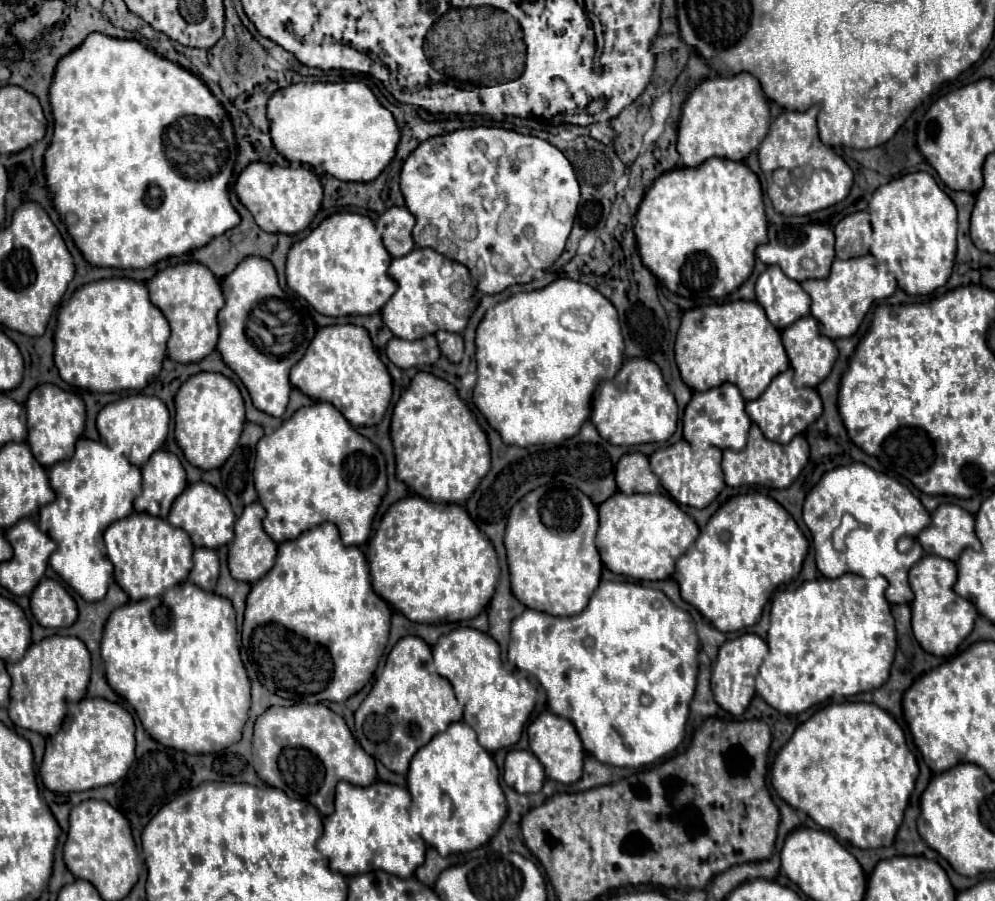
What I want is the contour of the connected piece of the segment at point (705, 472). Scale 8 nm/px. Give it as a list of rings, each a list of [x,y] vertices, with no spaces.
[[[681,440],[673,446],[661,448],[649,456],[651,460],[651,470],[659,476],[663,488],[671,494],[671,498],[677,504],[685,506],[695,506],[695,508],[705,508],[711,504],[713,498],[725,488],[723,480],[723,470],[721,470],[721,450],[719,448],[707,448],[699,456],[691,450],[691,446]]]

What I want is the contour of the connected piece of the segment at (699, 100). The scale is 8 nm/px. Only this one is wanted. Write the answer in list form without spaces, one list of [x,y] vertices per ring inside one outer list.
[[[747,72],[733,78],[709,78],[703,80],[683,104],[677,150],[685,166],[697,166],[713,156],[745,160],[767,136],[769,124],[767,98],[763,96],[757,78]]]

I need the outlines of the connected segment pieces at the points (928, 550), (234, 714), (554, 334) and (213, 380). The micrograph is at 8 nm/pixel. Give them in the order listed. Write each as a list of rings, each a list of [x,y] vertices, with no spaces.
[[[941,504],[931,514],[931,524],[919,532],[917,540],[925,554],[957,562],[961,550],[979,546],[973,526],[975,520],[967,510],[957,504]]]
[[[185,580],[179,586],[173,586],[171,590],[167,590],[163,596],[155,596],[153,600],[127,602],[119,610],[113,610],[111,618],[105,624],[101,640],[101,658],[105,662],[105,676],[107,676],[109,686],[137,710],[147,734],[151,738],[155,738],[157,742],[161,742],[163,746],[183,750],[187,754],[211,754],[211,752],[221,752],[223,748],[241,740],[241,730],[243,730],[243,724],[247,722],[251,694],[249,694],[249,678],[247,678],[245,666],[243,666],[241,656],[239,656],[239,646],[237,646],[235,610],[227,598],[217,596],[213,592],[207,592],[207,590],[199,590],[199,586]]]
[[[559,278],[533,292],[519,292],[487,310],[477,326],[477,384],[473,400],[507,444],[559,444],[575,436],[589,418],[591,396],[599,380],[613,378],[623,362],[623,336],[617,310],[589,284]]]
[[[199,372],[179,388],[175,408],[175,438],[185,458],[203,470],[219,468],[235,450],[245,424],[245,406],[237,384],[219,372]]]

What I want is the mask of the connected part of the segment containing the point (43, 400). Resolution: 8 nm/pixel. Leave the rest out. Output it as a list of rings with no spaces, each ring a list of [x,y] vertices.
[[[39,384],[31,390],[25,402],[25,412],[29,428],[27,444],[31,446],[35,460],[41,466],[53,466],[63,458],[71,458],[75,442],[81,438],[85,428],[85,402],[77,394],[61,390],[55,384]]]

